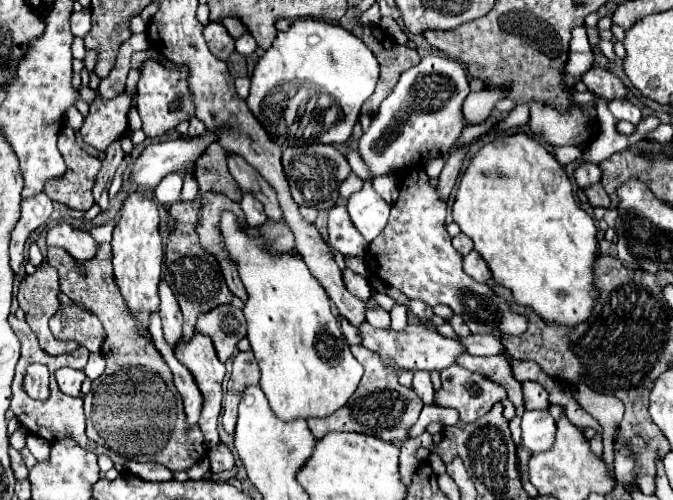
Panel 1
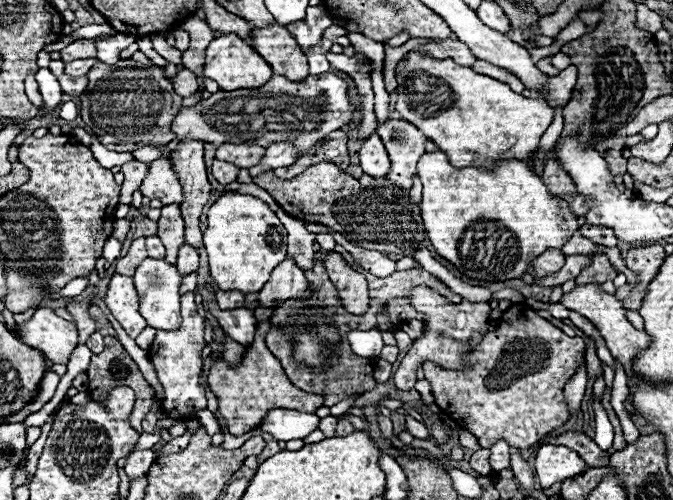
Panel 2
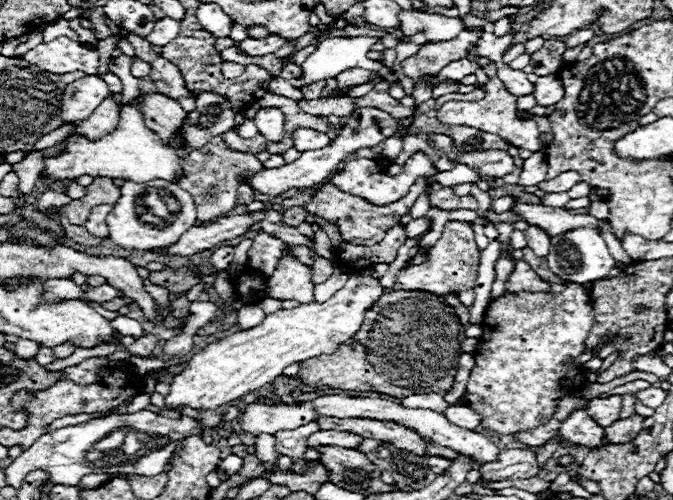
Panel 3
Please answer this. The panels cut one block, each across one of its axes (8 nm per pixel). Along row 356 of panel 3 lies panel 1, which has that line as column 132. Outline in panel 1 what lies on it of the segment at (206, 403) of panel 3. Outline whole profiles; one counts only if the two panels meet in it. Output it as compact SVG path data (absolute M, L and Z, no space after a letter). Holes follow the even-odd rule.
M132 192L124 198L120 208L120 220L114 228L112 238L112 254L114 254L114 278L116 284L134 314L140 332L146 332L148 328L148 316L150 312L158 310L158 282L162 272L162 236L160 236L160 214L158 206L152 198Z

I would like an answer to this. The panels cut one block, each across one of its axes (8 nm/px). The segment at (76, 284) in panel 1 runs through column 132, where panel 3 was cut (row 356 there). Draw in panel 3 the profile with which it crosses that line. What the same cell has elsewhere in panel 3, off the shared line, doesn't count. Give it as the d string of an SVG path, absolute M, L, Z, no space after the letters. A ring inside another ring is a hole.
M392 290L386 292L374 306L372 310L366 312L364 316L364 326L360 332L348 340L348 344L340 346L336 354L332 356L316 356L312 360L300 362L300 372L298 376L302 378L304 384L308 386L330 386L330 388L340 388L340 390L358 390L358 392L382 392L394 398L406 398L410 394L440 394L446 396L454 384L454 376L458 372L458 362L462 354L462 340L464 340L464 328L458 322L458 316L454 310L446 304L442 296L436 296L432 292L404 292L404 290ZM396 306L398 310L398 320L390 320L382 316L384 308Z

